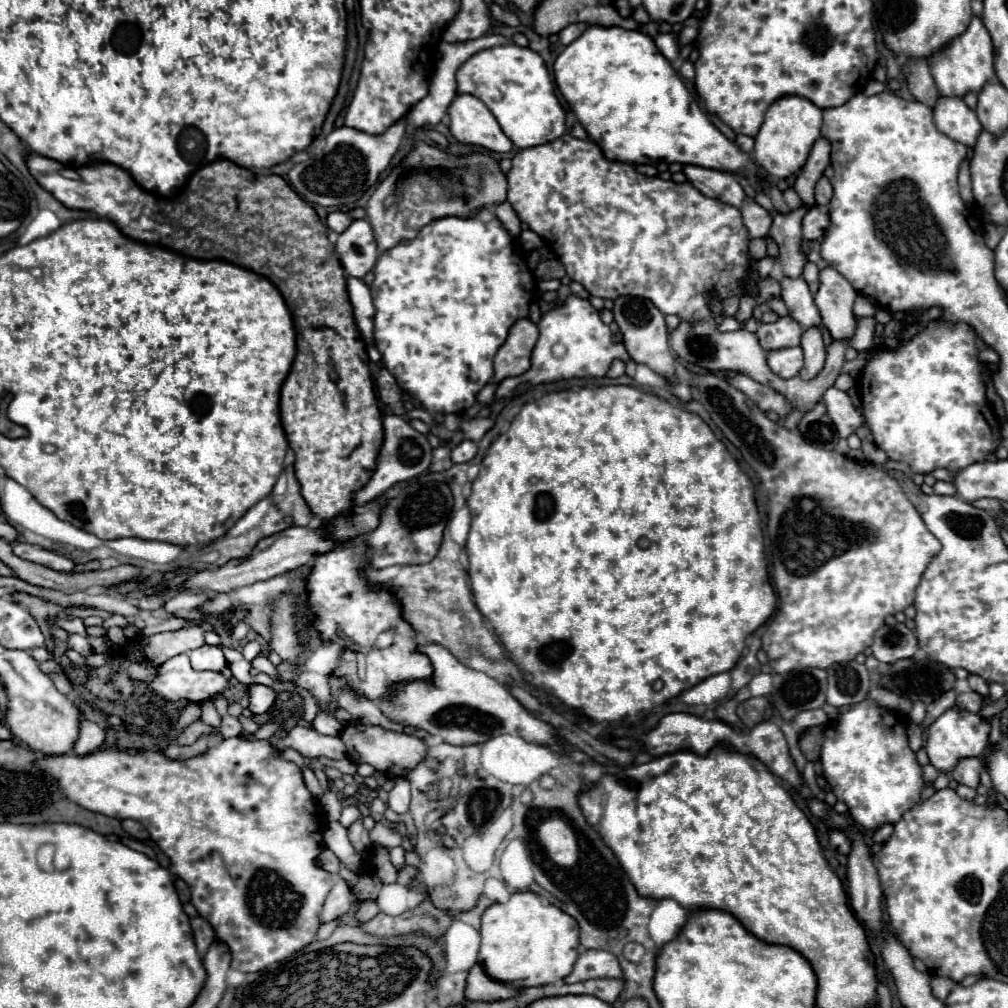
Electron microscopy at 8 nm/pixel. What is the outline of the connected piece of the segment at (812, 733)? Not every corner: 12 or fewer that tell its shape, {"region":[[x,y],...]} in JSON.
{"region":[[808,728],[800,738],[806,760],[818,760],[822,728]]}

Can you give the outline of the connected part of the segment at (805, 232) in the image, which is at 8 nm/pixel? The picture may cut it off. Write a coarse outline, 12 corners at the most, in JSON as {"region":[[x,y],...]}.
{"region":[[814,206],[802,220],[802,236],[818,240],[830,216]]}

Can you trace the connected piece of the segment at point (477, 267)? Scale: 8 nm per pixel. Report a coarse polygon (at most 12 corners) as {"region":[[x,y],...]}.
{"region":[[494,212],[378,258],[374,344],[428,412],[494,376],[534,286]]}

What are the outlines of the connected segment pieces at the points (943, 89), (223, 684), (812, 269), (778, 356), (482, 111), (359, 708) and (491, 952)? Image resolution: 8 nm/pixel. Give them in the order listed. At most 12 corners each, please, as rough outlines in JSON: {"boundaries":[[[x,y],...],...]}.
{"boundaries":[[[982,20],[932,54],[942,96],[980,92],[994,78]],[[188,654],[150,684],[166,700],[204,702],[230,688],[222,672],[198,672]],[[806,262],[802,276],[810,286],[810,292],[816,294],[818,266]],[[802,348],[766,352],[770,370],[794,378],[802,368]],[[472,94],[448,106],[450,132],[462,144],[510,152],[494,114]],[[328,676],[332,700],[356,722],[402,730],[348,680]],[[536,892],[482,914],[478,962],[544,986],[578,958],[578,922]]]}

